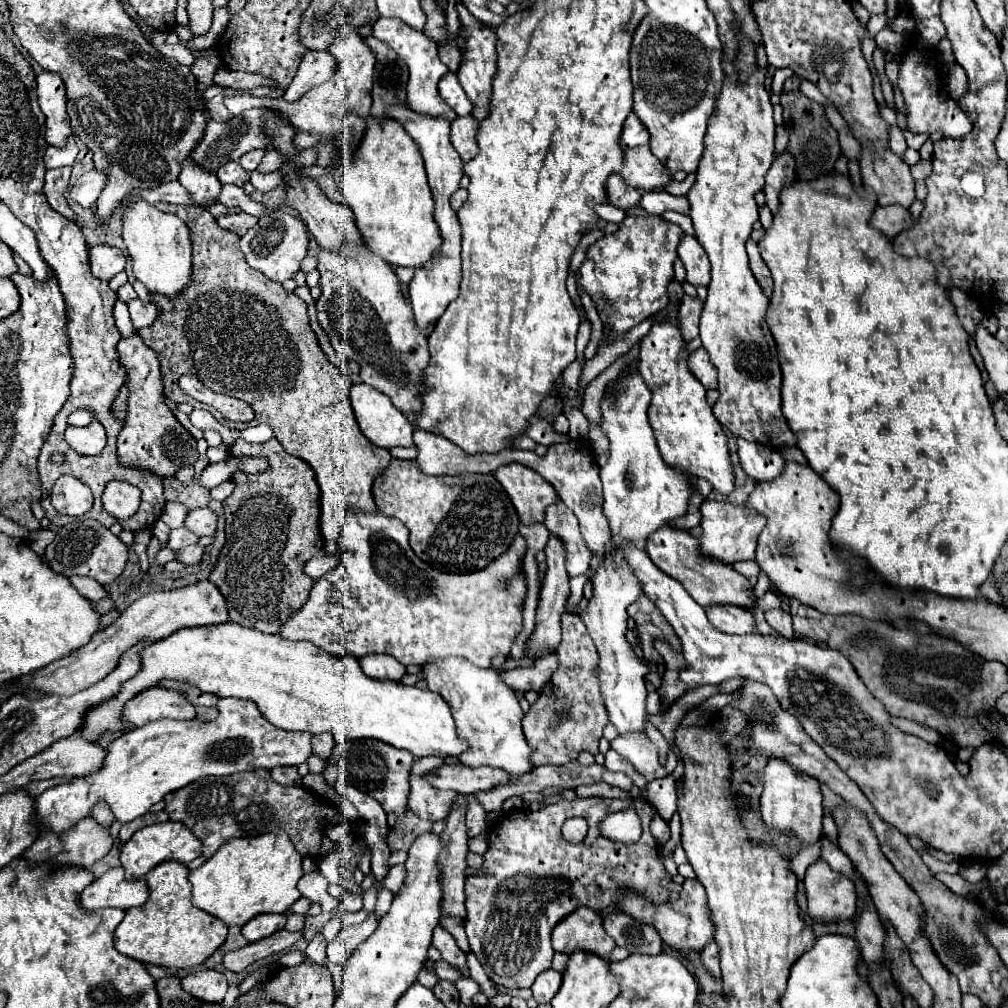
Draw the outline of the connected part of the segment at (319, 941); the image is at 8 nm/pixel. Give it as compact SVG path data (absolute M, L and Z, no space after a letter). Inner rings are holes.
M316 933L314 935L314 939L310 941L310 945L308 945L308 949L306 949L306 955L312 959L312 961L316 961L316 963L324 963L324 957L326 957L326 939L324 939L324 935L322 933Z

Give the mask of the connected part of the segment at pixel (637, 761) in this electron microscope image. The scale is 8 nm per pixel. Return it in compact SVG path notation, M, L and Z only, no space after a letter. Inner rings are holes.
M644 733L620 735L610 745L622 757L626 757L636 767L636 771L646 777L646 781L654 781L654 779L666 775L666 769L660 767L660 763L658 763L658 749L648 739L648 735L644 735Z

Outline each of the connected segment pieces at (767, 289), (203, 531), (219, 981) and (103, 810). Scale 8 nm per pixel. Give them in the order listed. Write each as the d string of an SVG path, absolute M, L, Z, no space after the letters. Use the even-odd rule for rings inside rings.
M752 239L746 241L746 251L748 251L748 257L750 257L750 261L748 261L750 269L752 269L754 277L756 277L756 281L760 283L760 287L764 289L764 293L768 297L772 297L772 277L770 277L770 271L764 265L764 261L762 261L762 257L758 253L758 247L756 247L756 243Z
M210 507L192 509L188 513L188 519L186 519L186 529L196 533L198 537L214 535L216 533L216 523L218 523L218 517L216 517L216 513Z
M198 971L182 979L182 989L204 1003L220 1003L226 995L226 977L218 971Z
M100 801L100 803L96 803L96 805L92 807L92 817L94 817L100 825L112 825L112 821L114 821L114 815L112 815L110 807L108 807L104 801Z

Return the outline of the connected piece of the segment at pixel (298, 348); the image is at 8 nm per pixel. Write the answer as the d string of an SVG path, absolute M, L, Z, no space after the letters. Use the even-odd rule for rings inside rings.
M158 203L156 207L160 211L178 215L188 225L192 249L194 249L192 277L188 287L174 299L168 299L160 293L150 293L154 305L160 309L160 317L154 321L154 325L138 331L146 341L146 345L150 345L158 355L162 383L164 383L164 397L172 399L174 403L190 403L192 407L206 407L208 411L210 409L208 405L198 403L178 387L178 377L194 375L212 391L246 401L254 409L254 419L250 423L244 425L232 423L222 415L218 415L216 409L210 409L210 413L220 423L234 429L244 429L256 423L270 425L282 447L290 455L304 459L312 467L320 487L320 507L322 507L320 529L324 537L324 553L340 555L338 533L342 531L342 511L344 507L376 511L370 487L374 479L390 463L388 449L376 447L374 443L366 441L366 437L362 435L348 399L348 391L352 383L334 363L326 359L324 351L320 349L318 339L308 321L306 303L298 295L286 291L282 283L270 281L260 271L252 269L238 247L240 237L234 233L226 233L224 229L218 229L216 219L210 215L210 211L202 207L184 207L184 205L166 205L166 203Z

